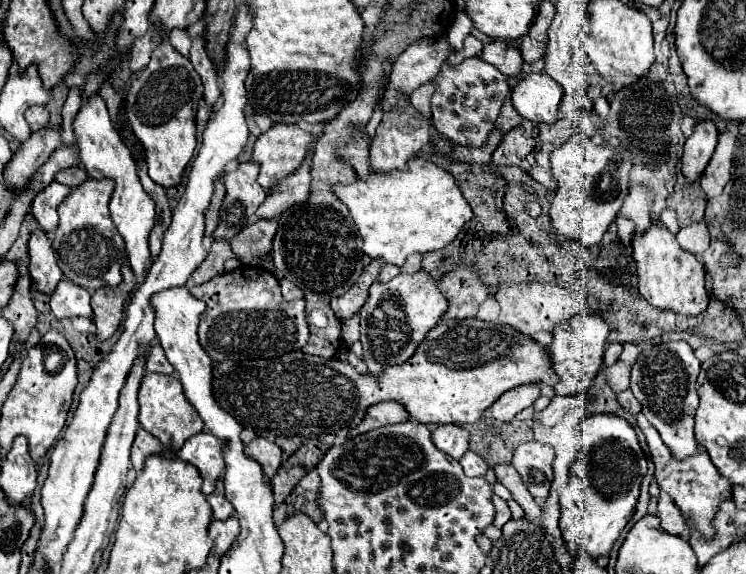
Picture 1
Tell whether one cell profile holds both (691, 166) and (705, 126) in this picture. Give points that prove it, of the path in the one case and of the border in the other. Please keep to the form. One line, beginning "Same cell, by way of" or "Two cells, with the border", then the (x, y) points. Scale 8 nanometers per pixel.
Same cell, by way of (689, 159), (701, 130)

